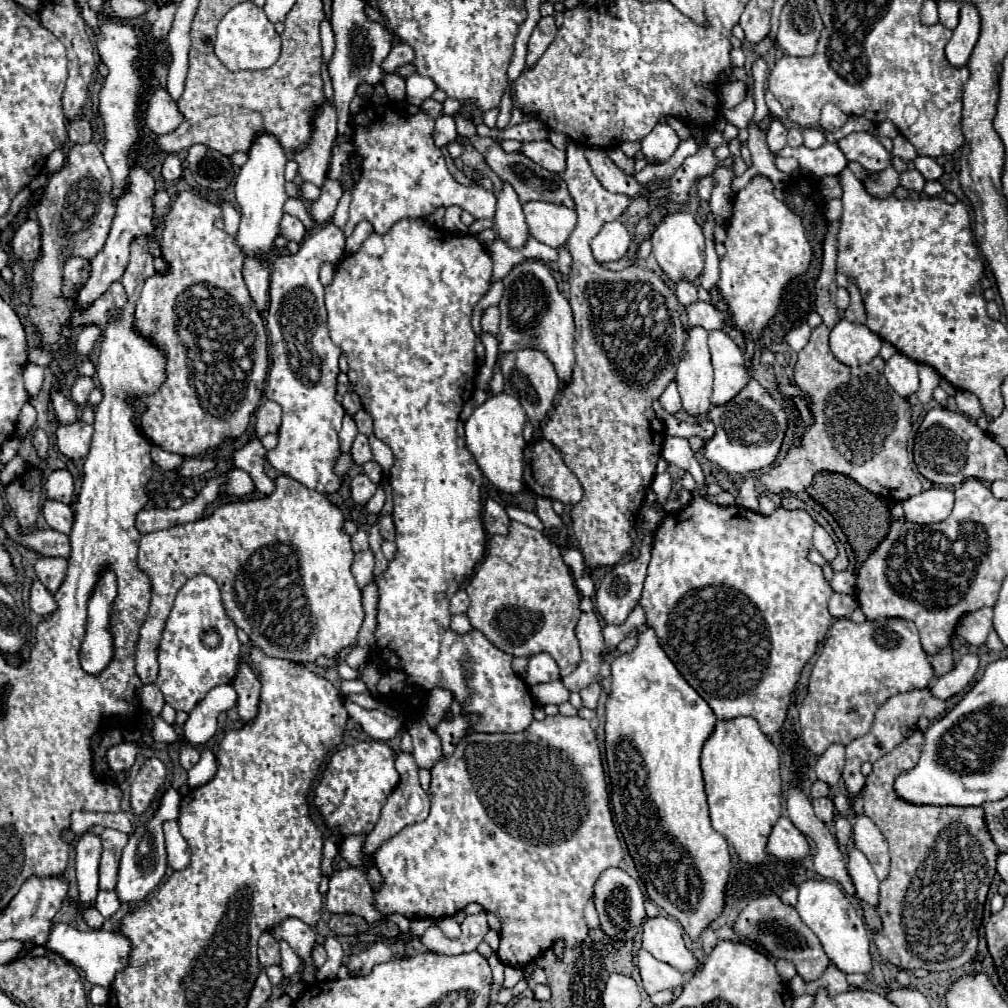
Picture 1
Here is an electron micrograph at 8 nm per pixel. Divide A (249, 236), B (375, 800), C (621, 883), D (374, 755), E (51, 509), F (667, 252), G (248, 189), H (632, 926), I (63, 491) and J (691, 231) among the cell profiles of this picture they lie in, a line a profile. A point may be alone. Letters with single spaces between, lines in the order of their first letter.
A G
B D
C H
E
F J
I

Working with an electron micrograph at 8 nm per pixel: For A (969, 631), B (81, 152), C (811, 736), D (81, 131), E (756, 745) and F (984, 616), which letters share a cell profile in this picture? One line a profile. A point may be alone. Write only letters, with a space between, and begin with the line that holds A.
A F
B
C
D
E

